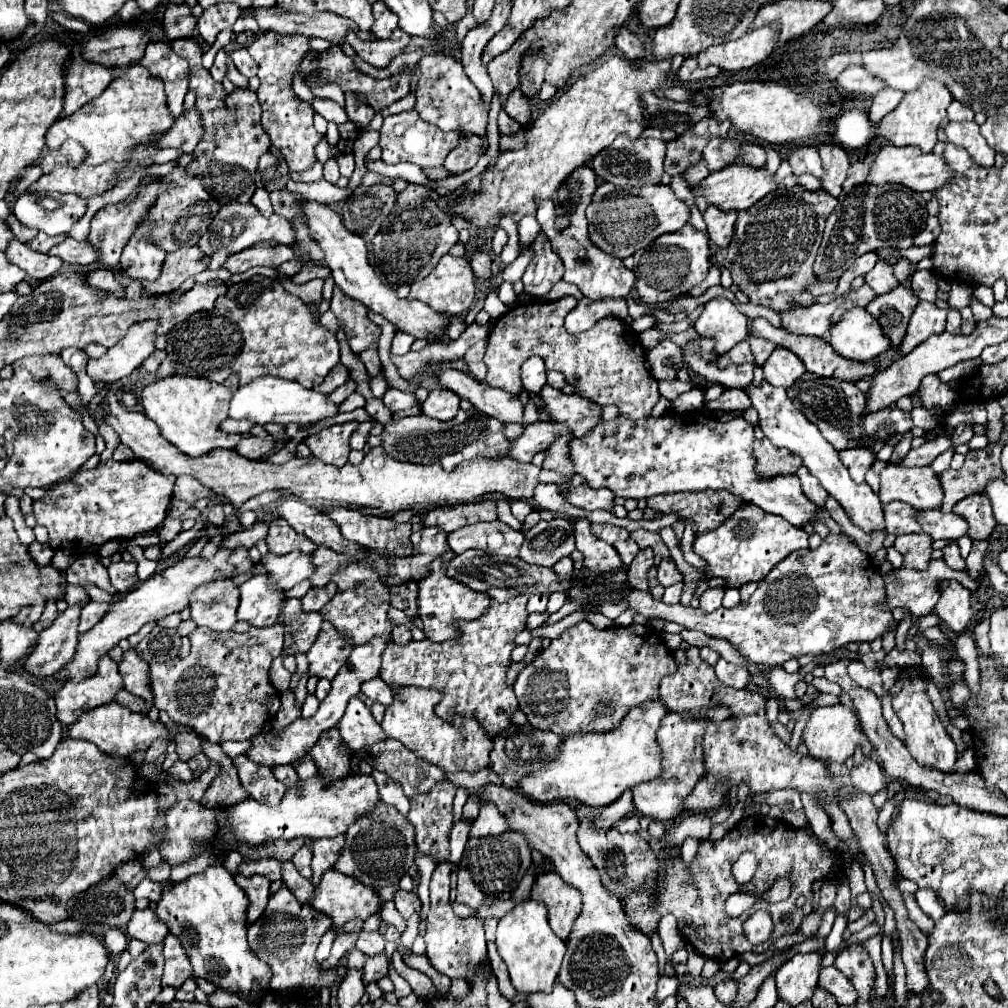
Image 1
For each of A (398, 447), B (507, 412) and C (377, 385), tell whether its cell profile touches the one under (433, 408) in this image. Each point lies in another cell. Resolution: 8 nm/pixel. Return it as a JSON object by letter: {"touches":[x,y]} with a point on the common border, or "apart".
{"A":{"touches":[438,418]},"B":{"touches":[449,390]},"C":"apart"}

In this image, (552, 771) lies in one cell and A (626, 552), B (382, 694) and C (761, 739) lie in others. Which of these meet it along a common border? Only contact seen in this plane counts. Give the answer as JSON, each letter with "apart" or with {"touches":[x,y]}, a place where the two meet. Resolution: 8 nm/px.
{"A":"apart","B":"apart","C":{"touches":[664,704]}}

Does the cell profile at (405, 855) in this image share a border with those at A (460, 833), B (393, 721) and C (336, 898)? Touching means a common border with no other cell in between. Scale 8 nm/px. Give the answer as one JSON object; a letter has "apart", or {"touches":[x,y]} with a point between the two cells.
{"A":"apart","B":"apart","C":{"touches":[355,878]}}

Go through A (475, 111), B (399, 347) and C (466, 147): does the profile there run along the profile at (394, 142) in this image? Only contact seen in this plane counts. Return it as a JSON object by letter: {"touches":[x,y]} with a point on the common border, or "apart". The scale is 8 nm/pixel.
{"A":{"touches":[436,124]},"B":"apart","C":{"touches":[453,149]}}

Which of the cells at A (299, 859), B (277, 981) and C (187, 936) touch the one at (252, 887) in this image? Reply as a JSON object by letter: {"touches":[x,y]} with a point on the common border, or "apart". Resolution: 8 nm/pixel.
{"A":"apart","B":{"touches":[262,914]},"C":{"touches":[246,897]}}

